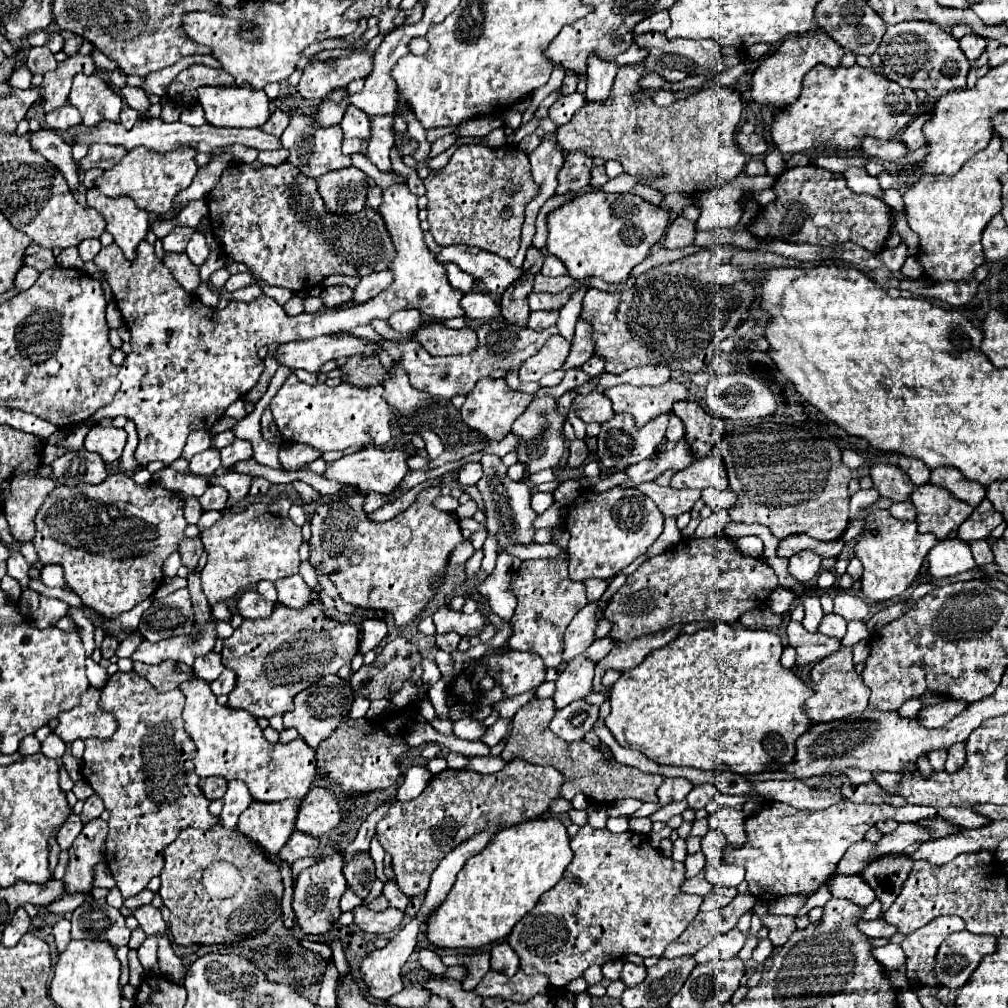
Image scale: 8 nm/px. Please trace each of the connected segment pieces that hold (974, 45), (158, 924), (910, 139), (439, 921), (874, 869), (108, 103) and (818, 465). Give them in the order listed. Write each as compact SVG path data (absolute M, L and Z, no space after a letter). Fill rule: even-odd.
M969 34L969 36L963 36L963 38L959 40L959 46L961 46L961 50L965 52L965 56L973 62L973 60L977 60L977 58L985 52L987 40L985 40L985 38L979 38L977 34Z
M152 905L141 906L139 910L134 911L121 908L121 912L123 912L125 916L135 916L147 936L167 934L167 924L165 924L165 920L161 918L161 912L155 910Z
M929 114L917 116L901 134L901 142L907 146L907 150L917 150L925 144L925 136L923 136L923 124L929 120Z
M555 818L525 820L501 830L477 856L467 860L443 900L425 920L427 938L437 948L481 948L505 940L513 926L535 908L539 896L551 890L573 860L563 822Z
M885 856L871 862L867 870L861 872L865 882L875 890L877 898L881 900L883 914L899 896L899 890L903 888L903 882L907 880L907 874L911 872L911 868L913 868L911 858Z
M77 74L73 78L69 104L81 112L83 124L91 128L97 126L101 120L119 122L123 100L97 74Z
M799 430L785 432L751 432L751 434L725 434L719 442L725 458L731 490L737 494L735 506L729 510L733 522L765 524L779 540L793 534L807 534L817 540L837 540L849 524L849 480L851 470L841 462L841 450L833 440L813 436L799 436Z

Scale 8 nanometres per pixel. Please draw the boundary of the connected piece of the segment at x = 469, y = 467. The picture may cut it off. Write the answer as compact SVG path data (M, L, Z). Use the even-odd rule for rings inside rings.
M467 462L463 464L463 468L459 470L459 484L463 486L475 486L481 478L481 464L479 462Z

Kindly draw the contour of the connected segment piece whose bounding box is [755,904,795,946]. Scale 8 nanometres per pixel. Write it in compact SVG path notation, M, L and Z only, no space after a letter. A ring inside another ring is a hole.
M757 904L755 914L761 918L763 926L767 926L771 930L769 940L773 942L773 946L783 946L789 940L789 936L795 932L795 918L793 916L769 914L765 904Z

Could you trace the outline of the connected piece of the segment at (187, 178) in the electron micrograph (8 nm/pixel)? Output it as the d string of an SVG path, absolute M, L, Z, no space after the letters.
M141 146L141 148L131 150L125 158L121 158L121 162L115 168L105 170L103 176L99 176L93 182L93 186L109 198L129 196L135 200L135 204L141 210L163 214L163 212L171 210L175 196L181 190L189 188L193 176L197 174L199 166L195 162L195 154L197 154L197 150L191 150L191 146L173 150L173 152L153 152L153 150L147 150Z

